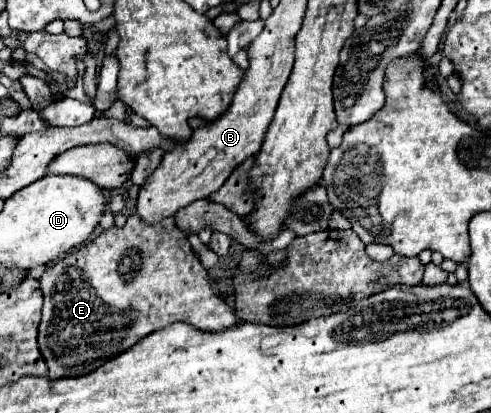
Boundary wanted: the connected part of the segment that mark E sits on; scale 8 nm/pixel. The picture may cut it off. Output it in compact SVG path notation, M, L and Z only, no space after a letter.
M130 216L124 228L112 226L102 230L94 240L74 248L54 266L48 266L40 278L40 290L44 294L44 308L38 344L48 364L50 380L86 374L90 362L120 354L154 330L174 322L188 322L194 328L208 332L218 332L238 322L234 308L218 292L216 282L210 280L208 270L192 252L188 236L176 228L174 218L150 226L138 216Z

